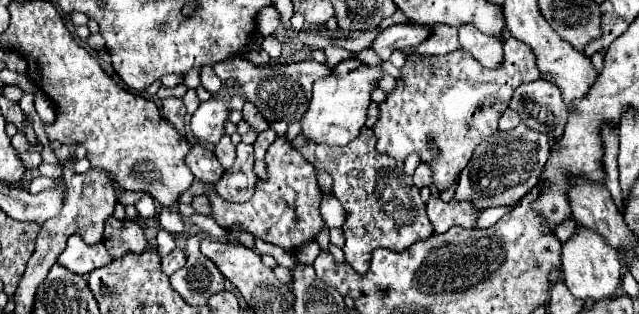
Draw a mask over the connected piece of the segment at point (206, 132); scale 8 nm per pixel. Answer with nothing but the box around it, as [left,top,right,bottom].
[190,99,230,143]

